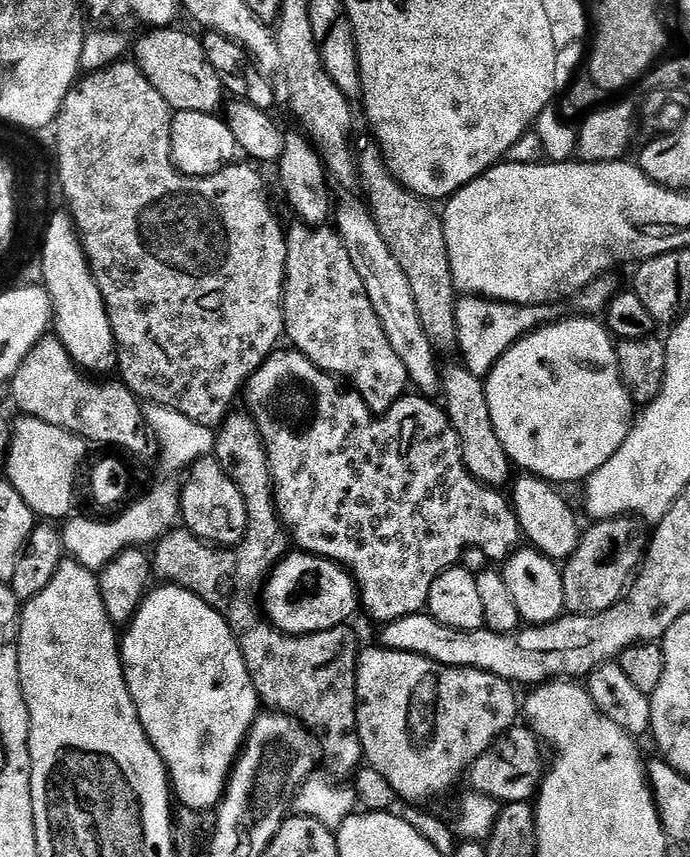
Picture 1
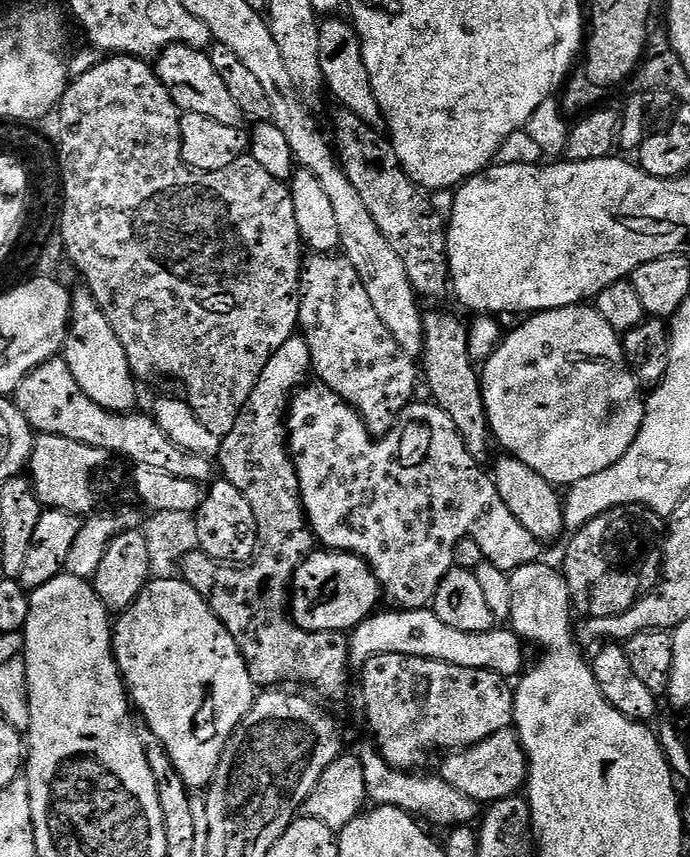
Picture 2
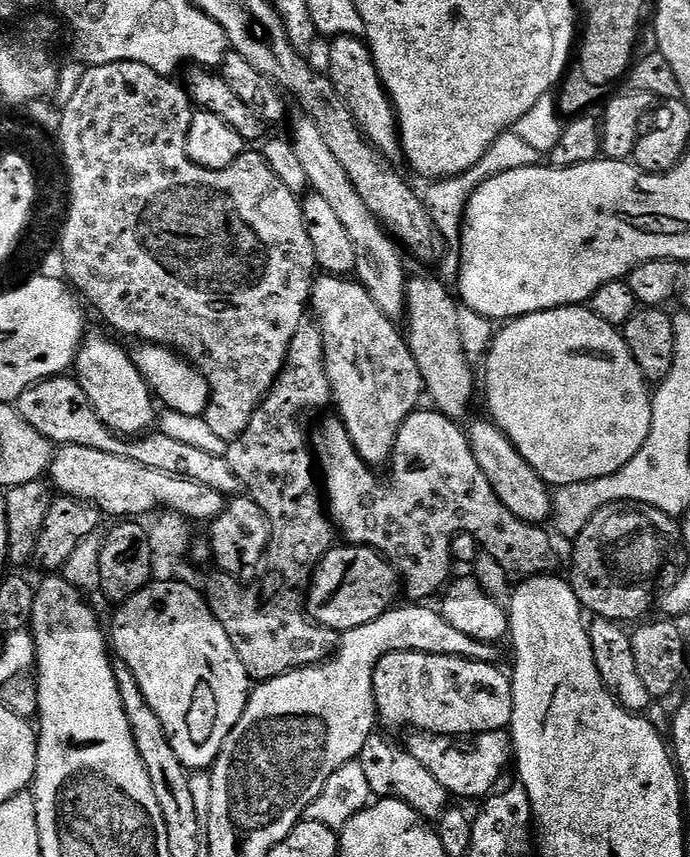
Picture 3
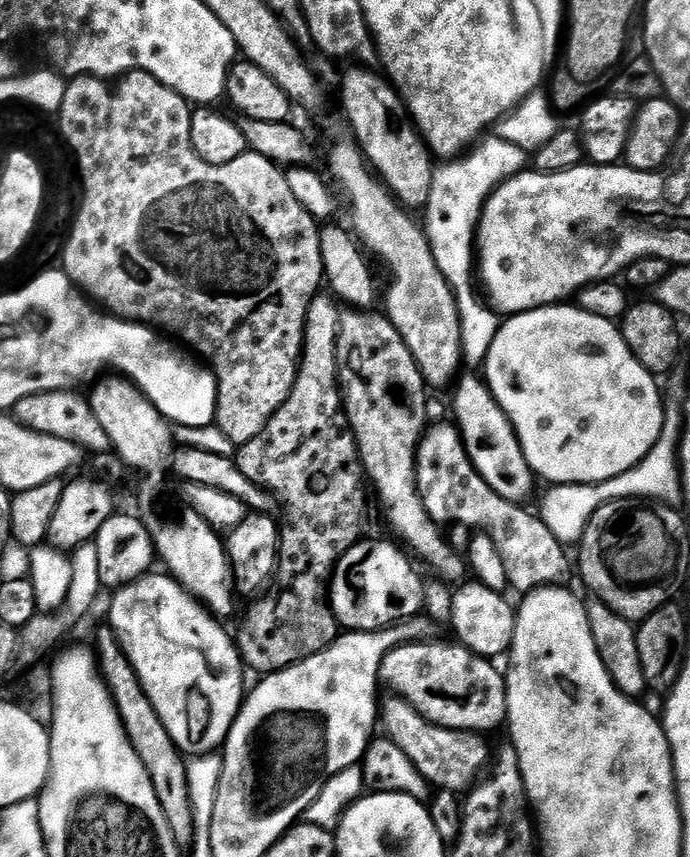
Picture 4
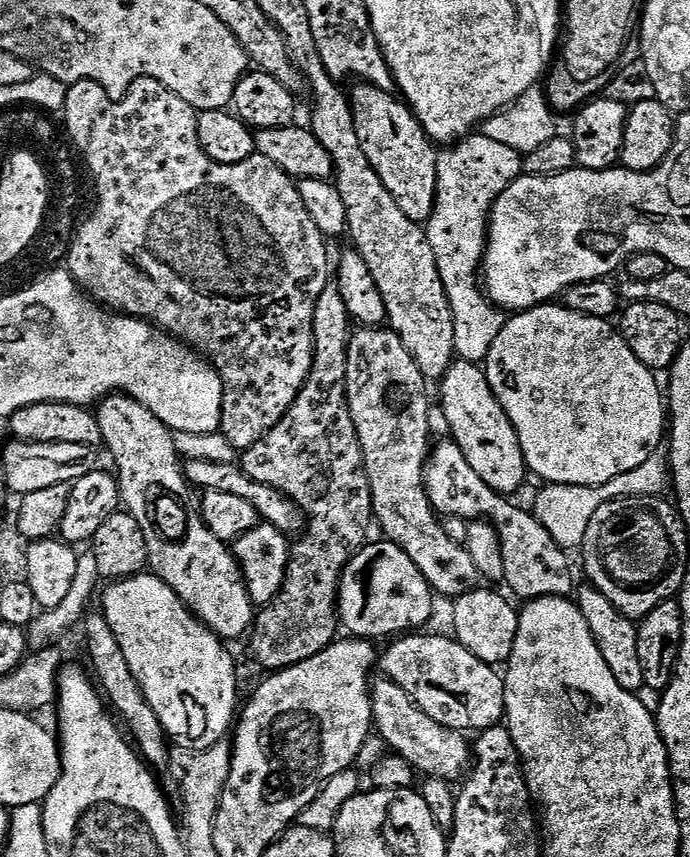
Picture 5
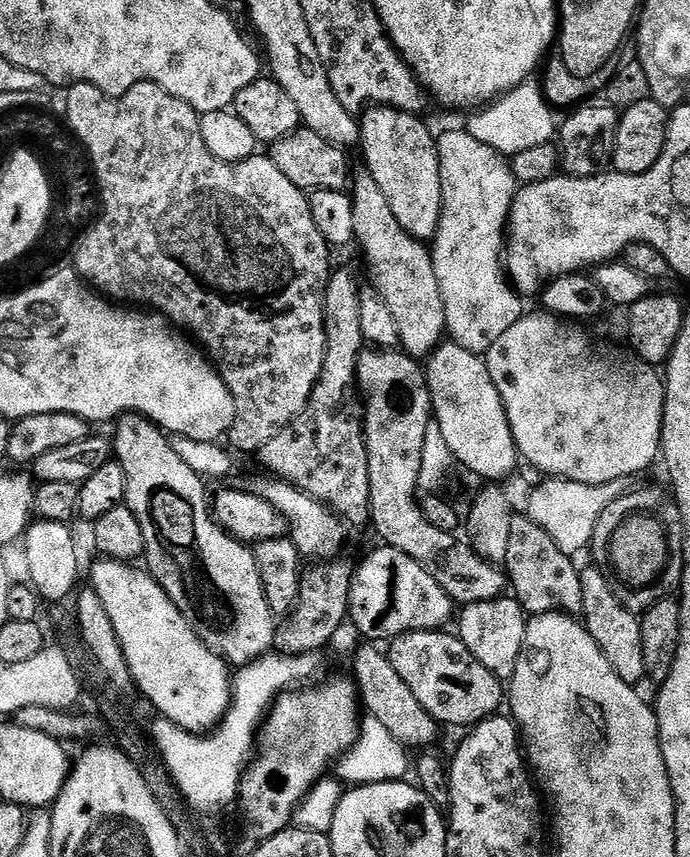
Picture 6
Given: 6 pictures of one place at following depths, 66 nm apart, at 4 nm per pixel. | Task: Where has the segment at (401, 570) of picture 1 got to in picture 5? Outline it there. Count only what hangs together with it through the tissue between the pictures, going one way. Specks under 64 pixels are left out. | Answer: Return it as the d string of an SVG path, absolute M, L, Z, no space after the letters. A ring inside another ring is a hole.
M445 438L437 448L435 445L429 451L424 466L424 488L428 491L428 500L441 517L457 516L469 522L485 520L496 528L505 560L503 583L512 587L513 597L521 596L521 601L527 602L543 596L568 598L573 595L572 572L568 569L569 553L556 545L546 526L542 526L529 509L527 512L511 504L507 495L482 482L474 466L466 462L466 454L462 454L455 440Z

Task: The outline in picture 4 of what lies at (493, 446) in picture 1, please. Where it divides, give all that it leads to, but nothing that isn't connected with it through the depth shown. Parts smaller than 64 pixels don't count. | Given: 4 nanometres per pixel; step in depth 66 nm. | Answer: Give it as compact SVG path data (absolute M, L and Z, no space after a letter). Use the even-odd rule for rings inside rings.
M350 142L340 144L329 154L328 162L333 176L344 184L344 190L352 202L355 235L367 249L373 248L392 271L392 289L388 292L386 309L388 319L398 330L402 342L406 342L425 385L429 389L444 388L448 383L451 385L461 371L459 368L462 368L460 315L452 288L442 270L438 270L438 262L434 262L423 227L408 217L411 215L373 175L359 147Z

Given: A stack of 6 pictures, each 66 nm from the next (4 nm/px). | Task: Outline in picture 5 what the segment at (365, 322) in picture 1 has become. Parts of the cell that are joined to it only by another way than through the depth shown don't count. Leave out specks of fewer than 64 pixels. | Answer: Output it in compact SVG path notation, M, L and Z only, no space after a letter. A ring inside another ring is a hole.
M357 327L348 337L348 361L346 362L345 384L348 386L348 405L358 430L358 438L364 455L368 481L372 487L372 514L375 523L385 532L391 543L399 548L418 566L428 580L433 593L455 598L475 592L482 577L474 559L465 545L454 542L443 530L438 513L428 500L424 488L424 466L428 459L428 396L424 393L426 381L418 370L414 358L402 346L398 334L391 327Z

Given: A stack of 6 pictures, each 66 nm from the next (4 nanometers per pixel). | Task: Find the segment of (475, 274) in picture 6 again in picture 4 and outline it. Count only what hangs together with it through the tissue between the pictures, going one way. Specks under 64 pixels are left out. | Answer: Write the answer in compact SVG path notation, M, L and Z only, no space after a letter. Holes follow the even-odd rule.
M492 134L481 139L463 158L443 164L446 165L442 168L437 167L432 173L430 198L424 203L422 209L424 235L428 237L428 245L434 254L434 262L438 262L438 270L442 270L442 274L452 288L452 293L456 299L458 314L460 315L460 354L463 363L480 366L487 360L490 354L490 346L494 342L502 323L501 317L481 297L481 301L476 297L476 288L472 285L472 276L474 280L474 245L478 240L480 214L484 209L484 204L491 198L492 192L499 184L505 184L512 176L518 175L529 167L530 156L527 151L520 149L513 142L504 141L501 136Z

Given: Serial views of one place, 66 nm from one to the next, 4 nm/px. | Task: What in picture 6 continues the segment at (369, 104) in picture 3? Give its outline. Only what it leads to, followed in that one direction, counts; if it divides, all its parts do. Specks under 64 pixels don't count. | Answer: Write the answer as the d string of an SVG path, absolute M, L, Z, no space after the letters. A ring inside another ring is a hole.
M383 106L364 108L360 121L359 147L364 147L363 163L368 173L378 182L382 194L386 194L386 202L390 202L390 210L394 210L394 218L398 218L398 226L406 230L416 240L428 242L435 237L436 227L442 214L442 178L438 162L438 146L436 136L420 121L419 115L403 112Z

